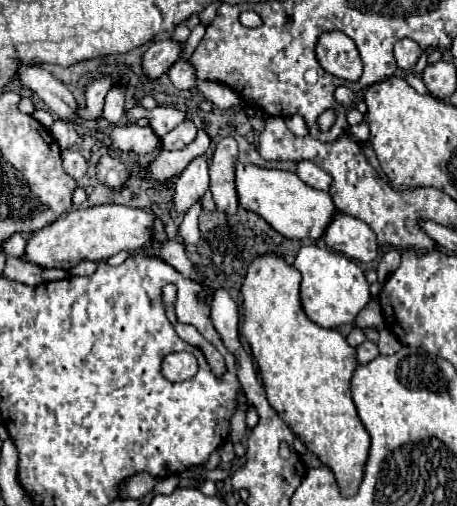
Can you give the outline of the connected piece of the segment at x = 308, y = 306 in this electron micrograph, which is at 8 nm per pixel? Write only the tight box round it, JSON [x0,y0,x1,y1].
[294,244,370,328]

